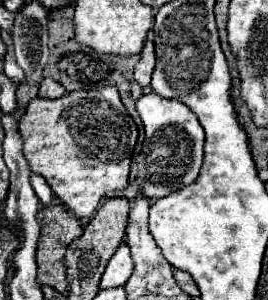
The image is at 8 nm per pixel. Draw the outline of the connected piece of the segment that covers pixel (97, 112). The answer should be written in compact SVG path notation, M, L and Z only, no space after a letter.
M101 88L101 90L77 90L65 94L57 100L33 98L27 106L25 116L21 118L19 132L25 140L23 154L29 160L29 166L35 174L41 174L57 194L57 198L77 216L91 216L97 208L99 200L111 192L127 186L131 154L137 142L137 126L133 118L127 114L125 106L119 100L117 88Z

